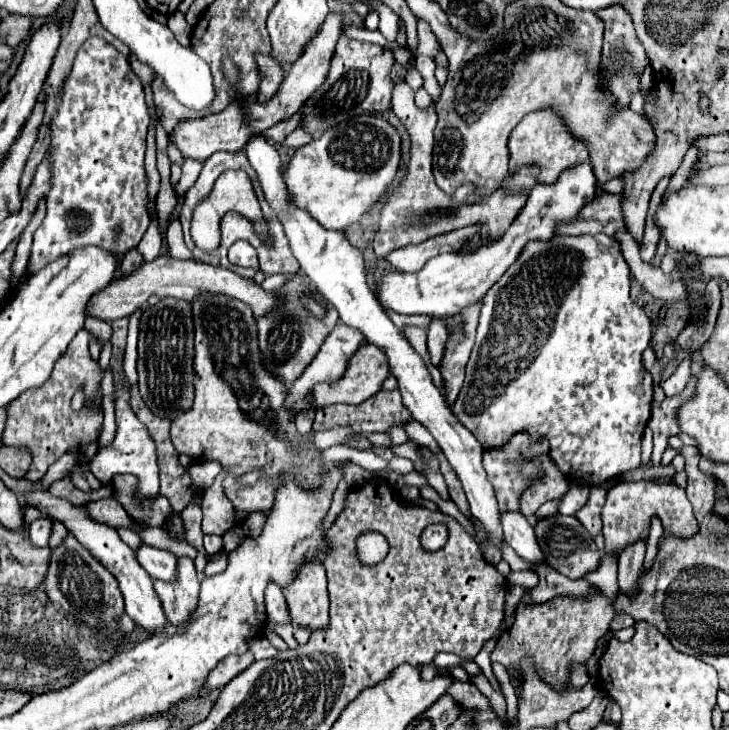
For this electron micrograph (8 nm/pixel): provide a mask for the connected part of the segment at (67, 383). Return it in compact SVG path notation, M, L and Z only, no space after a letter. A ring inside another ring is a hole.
M81 330L69 344L69 348L59 356L59 362L53 366L53 372L41 388L29 388L29 392L23 392L17 400L9 404L9 420L3 432L3 444L7 446L27 446L33 454L33 464L27 472L27 478L33 482L39 482L47 468L59 460L59 456L65 454L65 450L73 446L83 446L89 442L95 442L101 432L103 424L103 412L91 410L85 406L75 412L71 408L71 396L79 386L85 386L85 396L91 400L95 396L95 390L101 382L101 368L97 362L89 358L87 352L87 332Z

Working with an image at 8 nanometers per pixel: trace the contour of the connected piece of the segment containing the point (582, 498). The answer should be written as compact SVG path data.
M571 486L569 492L563 496L563 500L559 502L559 512L561 514L575 514L581 506L585 506L587 496L589 496L589 488Z

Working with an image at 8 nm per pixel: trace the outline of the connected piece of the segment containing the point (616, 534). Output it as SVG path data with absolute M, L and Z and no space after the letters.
M647 480L619 482L609 490L601 516L603 516L603 536L607 554L621 554L629 544L647 540L653 516L661 520L663 536L691 538L697 532L697 520L685 496L685 488L675 484L653 484Z

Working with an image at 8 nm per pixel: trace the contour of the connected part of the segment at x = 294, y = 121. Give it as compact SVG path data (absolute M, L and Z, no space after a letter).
M296 113L291 118L281 121L276 126L273 126L259 134L267 139L271 139L276 143L282 143L284 139L301 126L301 114Z

